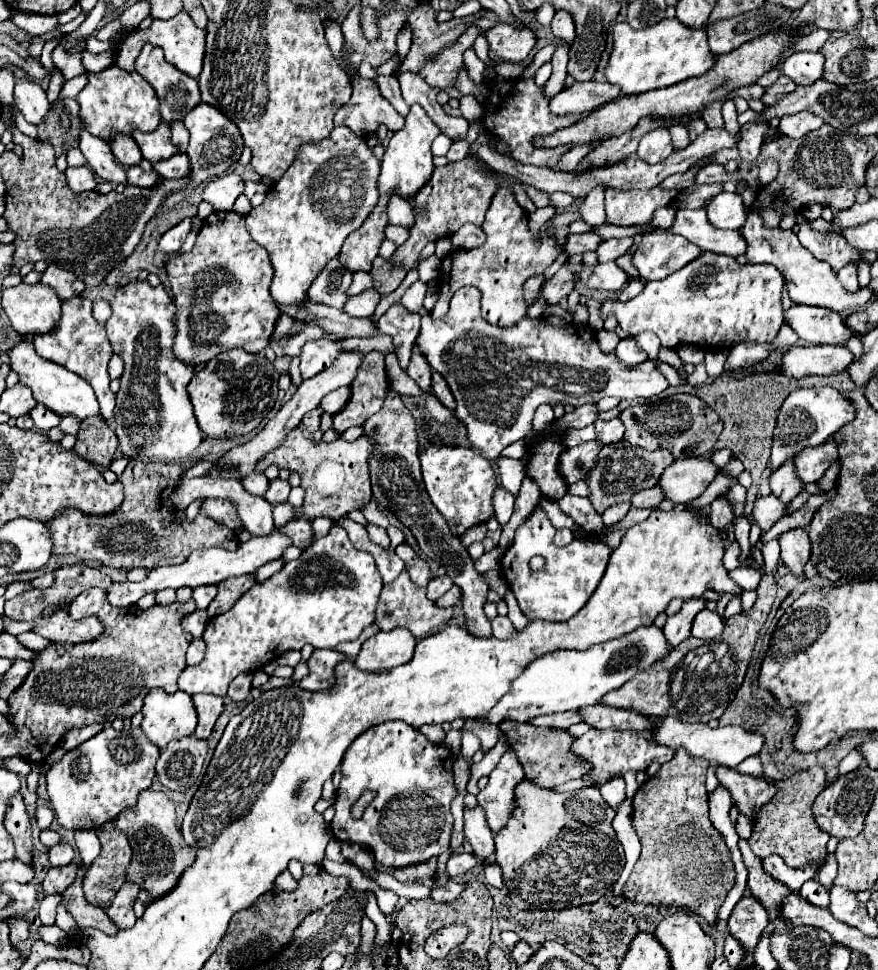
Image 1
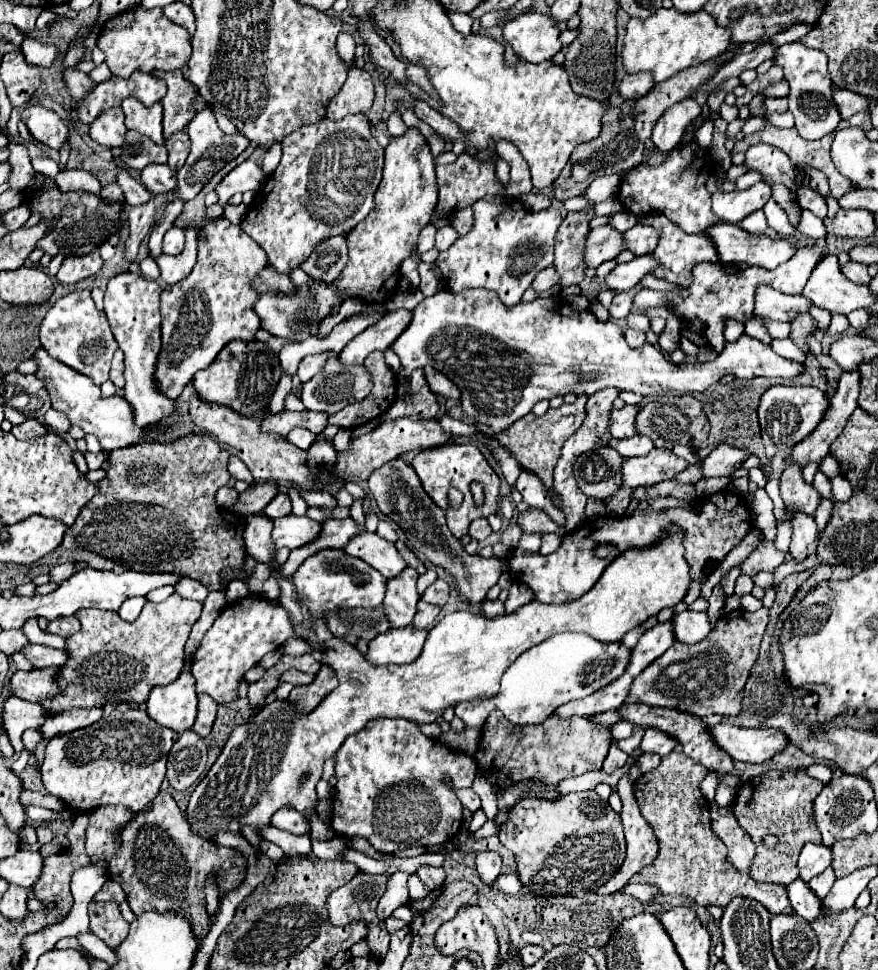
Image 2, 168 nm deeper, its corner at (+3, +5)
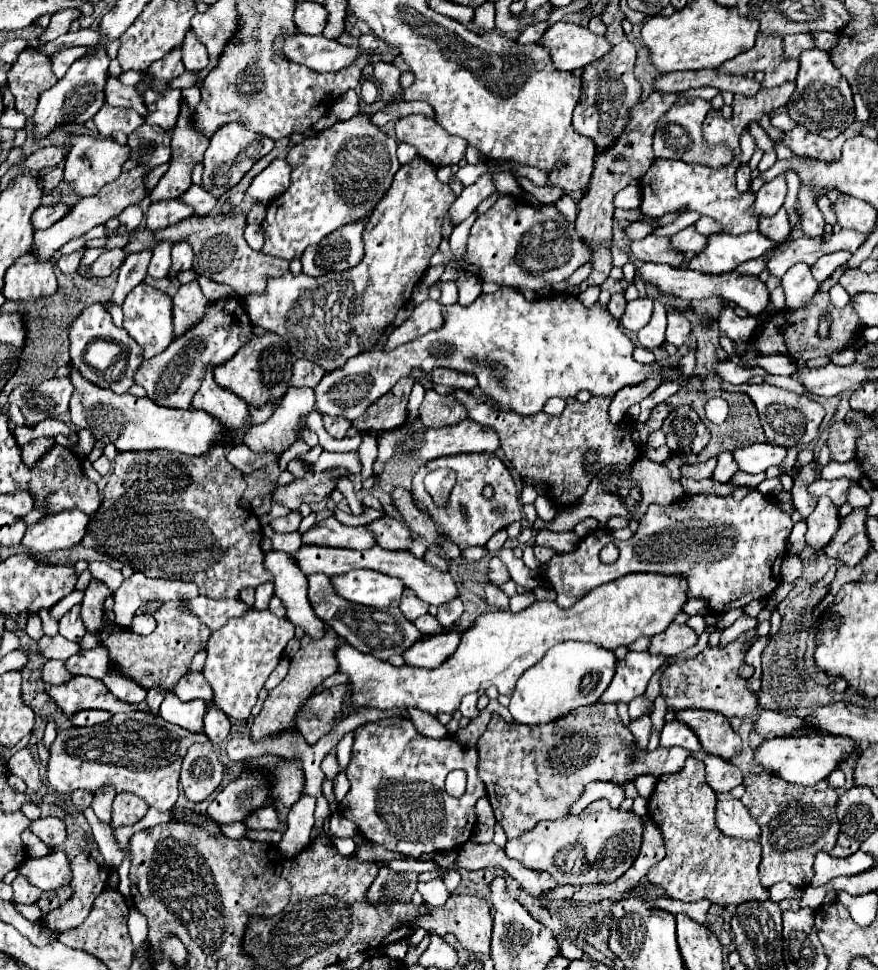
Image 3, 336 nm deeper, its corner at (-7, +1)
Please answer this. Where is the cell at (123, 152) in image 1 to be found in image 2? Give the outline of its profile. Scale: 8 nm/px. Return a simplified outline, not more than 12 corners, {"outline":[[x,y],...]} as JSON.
{"outline":[[122,107],[90,123],[90,137],[106,147],[124,143]]}

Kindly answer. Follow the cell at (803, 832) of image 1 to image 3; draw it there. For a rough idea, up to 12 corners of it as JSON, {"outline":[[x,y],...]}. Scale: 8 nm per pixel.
{"outline":[[744,779],[762,829],[760,881],[810,885],[838,837],[838,791]]}

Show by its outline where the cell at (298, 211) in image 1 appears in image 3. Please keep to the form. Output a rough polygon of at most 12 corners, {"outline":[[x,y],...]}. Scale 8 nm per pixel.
{"outline":[[354,115],[292,145],[262,251],[286,261],[392,185],[396,141]]}

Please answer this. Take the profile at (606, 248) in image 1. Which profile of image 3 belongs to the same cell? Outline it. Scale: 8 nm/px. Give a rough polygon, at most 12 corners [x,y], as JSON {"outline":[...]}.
{"outline":[[694,227],[670,237],[674,249],[688,259],[702,251],[706,237]]}

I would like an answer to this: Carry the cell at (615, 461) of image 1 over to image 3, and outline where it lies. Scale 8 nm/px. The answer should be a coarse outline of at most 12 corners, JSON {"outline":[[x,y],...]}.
{"outline":[[716,459],[682,463],[682,477],[700,481],[710,477]]}

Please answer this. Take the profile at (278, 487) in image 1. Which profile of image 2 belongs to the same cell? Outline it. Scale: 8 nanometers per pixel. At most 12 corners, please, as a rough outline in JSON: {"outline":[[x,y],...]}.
{"outline":[[278,493],[264,515],[274,521],[290,515],[288,495]]}

